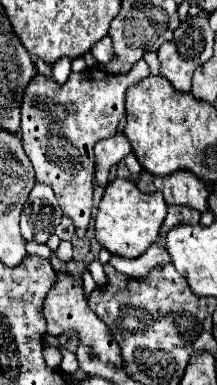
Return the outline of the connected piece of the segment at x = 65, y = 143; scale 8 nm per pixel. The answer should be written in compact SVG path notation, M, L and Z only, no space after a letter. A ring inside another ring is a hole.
M139 60L127 76L113 76L103 68L87 68L79 74L71 72L65 84L57 84L53 78L37 74L25 88L21 104L21 138L27 156L33 162L37 182L49 184L59 200L59 206L87 206L93 208L93 176L95 176L95 154L91 148L97 140L105 136L115 136L119 122L125 118L125 90L145 78L149 66L145 60Z

